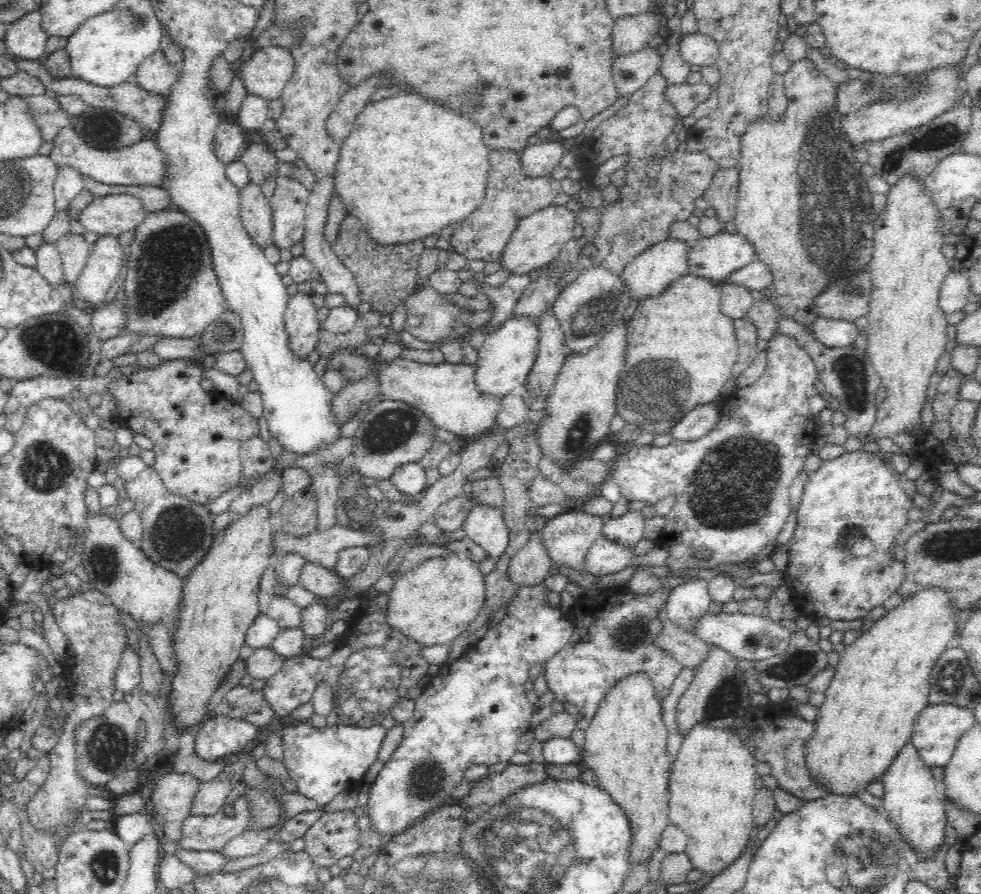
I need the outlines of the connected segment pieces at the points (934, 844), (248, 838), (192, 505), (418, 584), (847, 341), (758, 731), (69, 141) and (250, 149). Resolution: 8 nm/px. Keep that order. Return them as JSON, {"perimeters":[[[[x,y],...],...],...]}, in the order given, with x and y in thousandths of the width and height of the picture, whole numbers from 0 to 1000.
{"perimeters":[[[[926,829],[897,870],[900,877],[900,907],[930,950],[930,963],[950,962],[958,946],[962,946],[962,925],[965,922],[963,898],[954,884],[954,872],[947,858],[936,843],[930,829]]],[[[285,923],[273,925],[271,927],[254,927],[247,933],[243,933],[241,937],[236,937],[224,953],[229,960],[239,962],[251,957],[258,957],[263,955],[273,942],[283,937]]],[[[150,521],[126,543],[129,556],[137,563],[136,570],[145,579],[145,602],[140,607],[144,617],[185,648],[192,645],[196,635],[212,620],[216,611],[218,577],[210,566],[176,554],[156,521]]],[[[458,619],[454,623],[436,624],[419,639],[405,645],[402,651],[400,660],[396,663],[396,685],[393,687],[396,699],[408,705],[413,713],[431,724],[458,721],[460,716],[475,705],[477,698],[485,691],[489,681],[494,677],[493,644],[487,630],[476,623],[469,624],[465,619]]],[[[832,356],[824,369],[830,379],[846,389],[871,387],[877,372],[877,368],[871,364],[871,359],[848,358]]],[[[781,787],[779,790],[765,790],[756,803],[741,813],[742,818],[750,820],[758,834],[771,847],[773,853],[783,855],[786,866],[791,869],[795,881],[818,894],[828,896],[844,888],[842,878],[830,874],[822,857],[822,830],[828,826],[830,806],[823,806],[810,800],[799,799],[795,787]]],[[[69,141],[57,150],[53,157],[54,164],[50,176],[59,188],[69,186],[77,190],[84,197],[91,197],[106,206],[115,206],[120,208],[165,208],[167,204],[168,187],[170,182],[167,178],[167,171],[159,162],[158,157],[145,155],[135,163],[120,166],[120,168],[100,168],[90,163],[88,159],[80,152],[80,149]]],[[[269,160],[251,163],[243,179],[253,188],[255,201],[259,206],[266,207],[271,199],[283,197],[284,179],[277,167],[270,164]]]]}

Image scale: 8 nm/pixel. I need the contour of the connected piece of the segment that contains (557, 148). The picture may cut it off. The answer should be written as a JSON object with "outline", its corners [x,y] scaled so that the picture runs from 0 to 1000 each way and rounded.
{"outline":[[[570,155],[537,163],[530,173],[533,195],[538,198],[559,197],[577,172],[579,170]]]}

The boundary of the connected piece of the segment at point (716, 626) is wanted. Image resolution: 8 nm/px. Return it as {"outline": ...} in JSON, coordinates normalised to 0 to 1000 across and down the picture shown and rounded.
{"outline":[[[754,683],[748,687],[718,686],[704,705],[712,714],[720,716],[724,721],[740,727],[750,737],[775,739],[786,734],[799,730],[804,725],[806,707],[795,696],[786,695],[784,690],[769,687],[758,687]]]}

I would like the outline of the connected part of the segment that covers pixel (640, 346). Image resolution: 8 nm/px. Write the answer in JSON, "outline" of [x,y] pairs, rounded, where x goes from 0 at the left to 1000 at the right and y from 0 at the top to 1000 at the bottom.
{"outline":[[[700,305],[684,315],[672,332],[652,336],[638,362],[638,400],[628,443],[629,464],[636,472],[649,475],[666,488],[676,487],[682,484],[705,456],[737,445],[738,432],[747,422],[751,405],[752,381],[747,367],[748,358],[735,350],[734,332],[731,317]]]}

